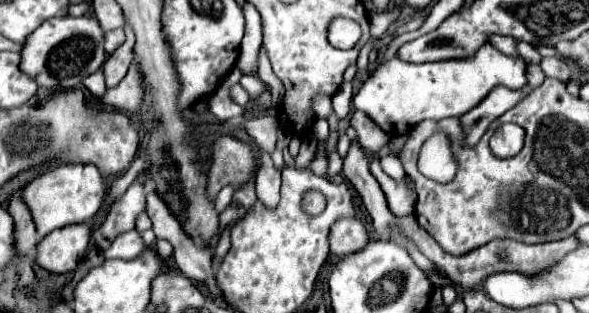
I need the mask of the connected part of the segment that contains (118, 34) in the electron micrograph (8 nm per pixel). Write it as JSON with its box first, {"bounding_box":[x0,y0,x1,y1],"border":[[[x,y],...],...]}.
{"bounding_box":[104,28,126,54],"border":[[[122,28],[112,30],[112,32],[108,32],[108,34],[104,36],[104,40],[106,40],[106,44],[104,44],[106,54],[112,54],[112,52],[126,40],[126,38],[124,38],[124,30],[122,30]]]}

